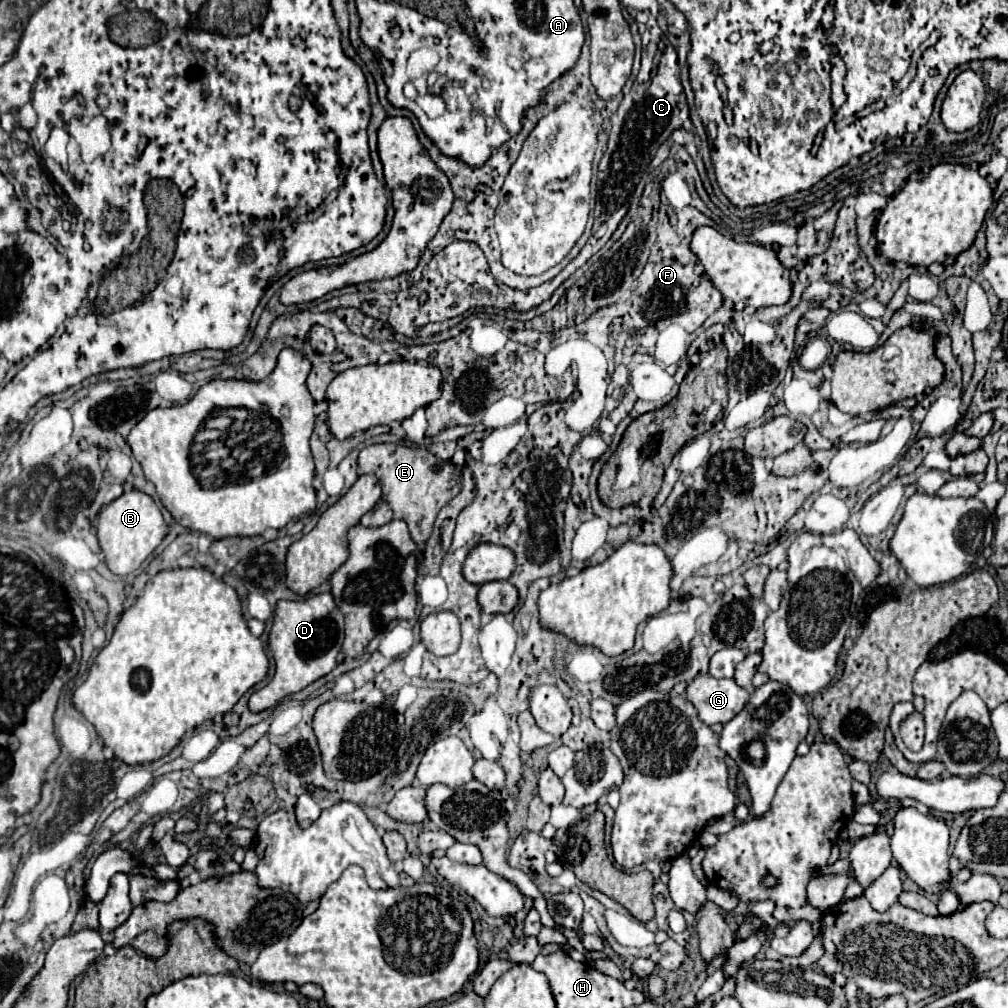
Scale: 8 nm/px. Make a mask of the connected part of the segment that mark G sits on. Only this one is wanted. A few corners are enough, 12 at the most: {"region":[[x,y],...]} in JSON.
{"region":[[698,674],[686,688],[708,726],[730,722],[748,698],[734,678]]}

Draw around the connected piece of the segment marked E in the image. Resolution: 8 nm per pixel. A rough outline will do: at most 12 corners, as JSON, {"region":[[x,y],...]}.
{"region":[[372,444],[358,468],[382,484],[360,523],[404,520],[416,544],[462,490],[426,448]]}

